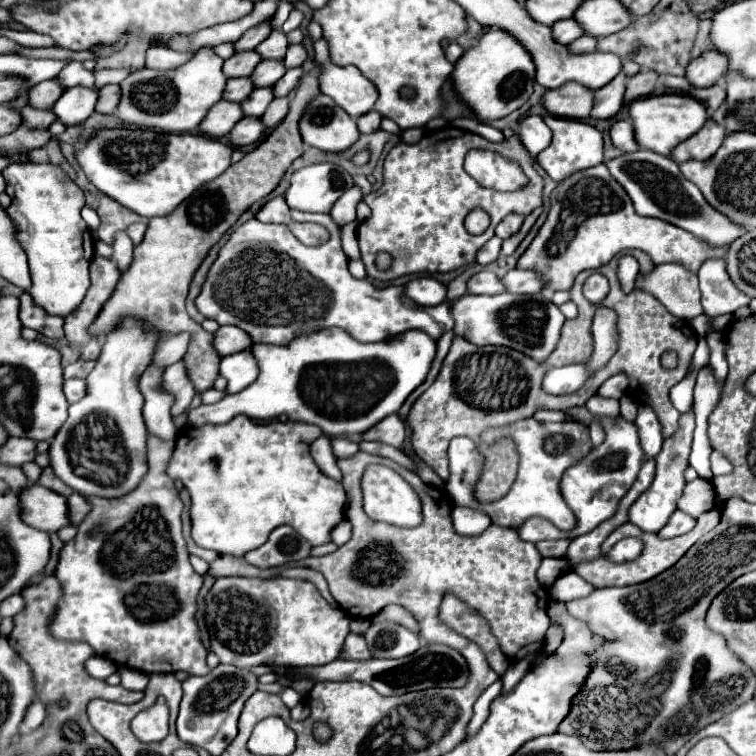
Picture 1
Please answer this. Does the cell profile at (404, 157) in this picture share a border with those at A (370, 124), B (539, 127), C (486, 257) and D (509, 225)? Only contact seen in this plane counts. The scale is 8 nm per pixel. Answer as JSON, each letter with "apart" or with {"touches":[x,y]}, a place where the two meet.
{"A":"apart","B":{"touches":[524,146]},"C":{"touches":[481,247]},"D":{"touches":[505,216]}}

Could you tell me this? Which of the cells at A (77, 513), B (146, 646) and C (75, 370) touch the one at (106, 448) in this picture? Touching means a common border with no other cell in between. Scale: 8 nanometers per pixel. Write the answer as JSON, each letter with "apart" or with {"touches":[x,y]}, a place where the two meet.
{"A":{"touches":[80,493]},"B":{"touches":[137,485]},"C":{"touches":[91,369]}}

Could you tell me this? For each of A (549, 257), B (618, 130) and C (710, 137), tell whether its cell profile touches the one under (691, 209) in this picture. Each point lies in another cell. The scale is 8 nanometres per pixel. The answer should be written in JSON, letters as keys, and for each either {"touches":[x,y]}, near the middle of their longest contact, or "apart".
{"A":{"touches":[657,217]},"B":{"touches":[631,152]},"C":{"touches":[673,160]}}

